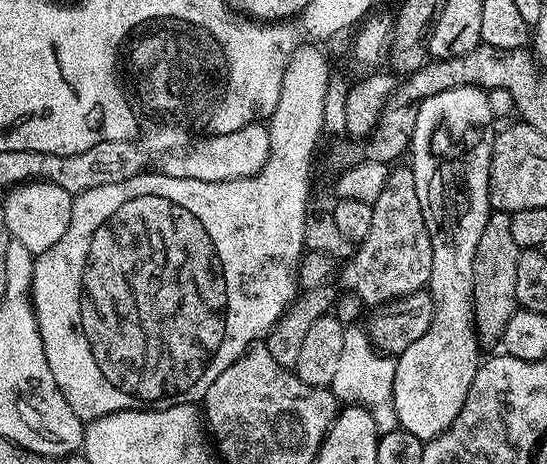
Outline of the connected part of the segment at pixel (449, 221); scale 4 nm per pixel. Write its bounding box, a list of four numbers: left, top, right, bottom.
[393,85,495,441]

